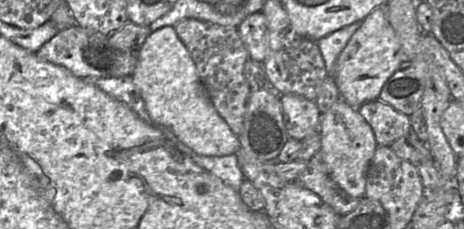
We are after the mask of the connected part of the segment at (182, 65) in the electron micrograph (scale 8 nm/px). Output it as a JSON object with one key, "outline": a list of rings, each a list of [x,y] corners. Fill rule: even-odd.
{"outline":[[[163,26],[147,37],[137,51],[137,64],[131,75],[153,124],[168,129],[177,140],[198,155],[225,156],[240,148],[238,136],[213,106],[197,74],[187,48],[174,26]]]}

